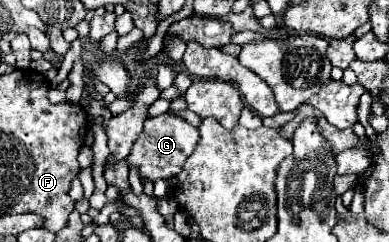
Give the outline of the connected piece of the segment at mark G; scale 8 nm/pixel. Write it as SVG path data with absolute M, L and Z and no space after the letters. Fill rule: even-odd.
M164 113L152 119L144 121L144 129L140 137L134 141L130 155L126 157L128 167L138 167L138 173L142 179L158 181L158 179L170 179L176 177L186 159L192 155L194 147L198 143L198 129L188 125L182 117L176 117L172 113Z

